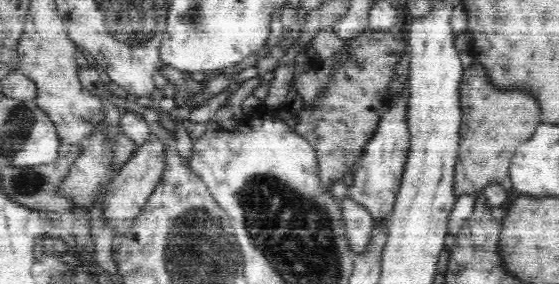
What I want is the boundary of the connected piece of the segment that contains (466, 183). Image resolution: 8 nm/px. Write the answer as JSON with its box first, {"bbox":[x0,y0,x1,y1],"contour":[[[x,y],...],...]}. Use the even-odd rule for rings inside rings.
{"bbox":[454,63,540,198],"contour":[[[473,63],[462,73],[462,81],[459,84],[459,105],[462,117],[459,125],[458,159],[455,161],[454,170],[455,198],[464,194],[475,195],[489,185],[504,181],[509,176],[510,161],[516,153],[516,147],[522,143],[522,139],[530,139],[530,135],[534,135],[534,127],[540,125],[538,103],[534,103],[530,95],[510,95],[510,91],[494,91],[486,70],[479,63]]]}

